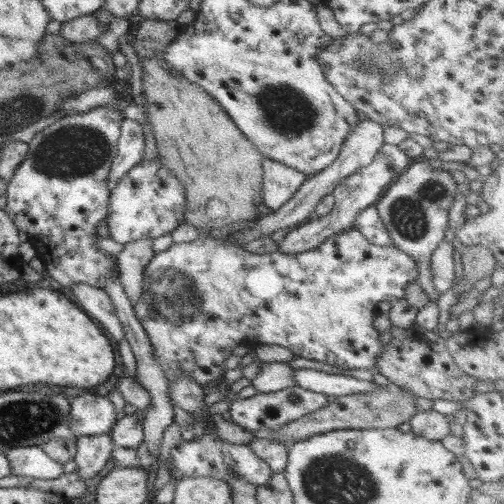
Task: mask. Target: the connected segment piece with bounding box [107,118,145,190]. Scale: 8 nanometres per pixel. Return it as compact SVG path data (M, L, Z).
M124 118L120 125L116 157L110 166L107 185L112 190L118 181L128 174L132 167L142 161L144 155L144 130L134 120Z

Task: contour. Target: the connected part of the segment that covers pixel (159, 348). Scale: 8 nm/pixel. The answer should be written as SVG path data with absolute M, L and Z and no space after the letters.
M354 228L342 232L342 234L333 234L326 242L322 242L314 250L294 254L282 254L280 251L274 251L268 254L254 254L243 249L246 241L236 241L232 236L221 238L204 238L192 242L174 243L172 247L164 252L156 252L152 260L147 263L144 269L144 280L146 287L144 289L143 298L139 300L135 306L136 318L142 323L144 330L150 337L156 360L164 369L164 376L169 386L176 382L180 376L190 376L194 382L198 383L204 390L220 383L226 372L224 361L231 355L231 352L239 344L243 344L254 350L261 344L278 344L288 348L294 356L300 358L308 358L308 360L317 360L336 366L339 369L358 369L365 368L373 370L375 366L375 356L380 354L384 348L384 343L378 340L380 333L374 327L374 317L380 311L378 304L380 302L396 302L398 300L398 326L408 328L414 324L414 316L416 312L410 312L410 305L406 300L406 287L413 281L417 280L418 269L417 264L406 254L395 246L380 247L371 244Z

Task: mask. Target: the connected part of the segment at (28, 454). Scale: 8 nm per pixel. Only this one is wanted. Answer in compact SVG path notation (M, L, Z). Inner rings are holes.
M24 445L5 452L16 476L51 481L63 474L63 464L52 460L39 446Z

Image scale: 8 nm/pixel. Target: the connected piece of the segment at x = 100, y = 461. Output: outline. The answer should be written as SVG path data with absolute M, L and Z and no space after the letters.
M110 434L79 436L76 441L77 453L74 458L78 465L76 473L84 478L86 484L90 484L88 480L92 480L104 468L116 444Z

